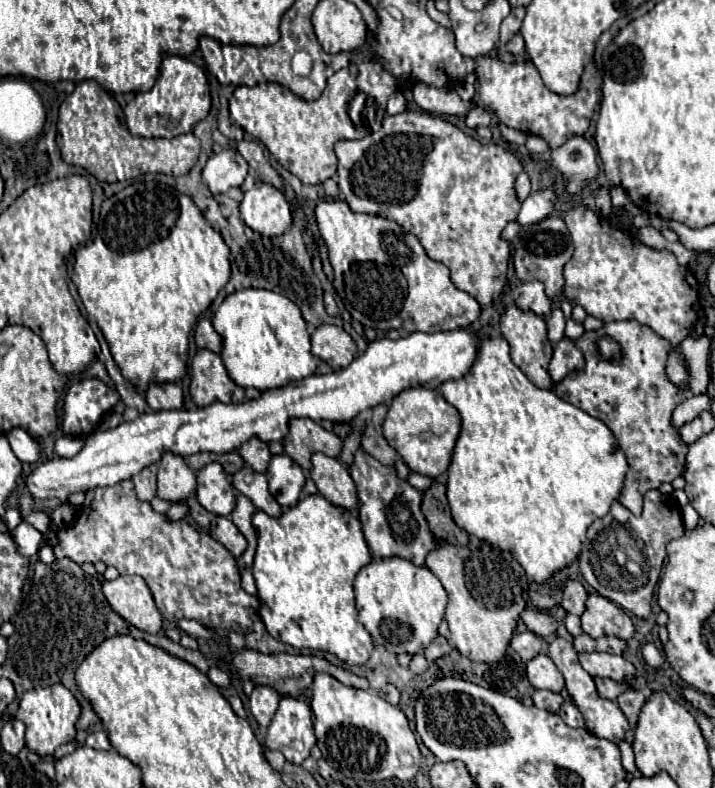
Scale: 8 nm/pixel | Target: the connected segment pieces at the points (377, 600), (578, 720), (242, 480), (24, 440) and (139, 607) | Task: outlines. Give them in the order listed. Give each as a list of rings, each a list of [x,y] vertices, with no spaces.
[[[402,557],[372,559],[372,563],[362,567],[356,575],[354,591],[358,621],[370,633],[374,643],[390,653],[422,653],[438,635],[448,595],[428,567],[416,567]]]
[[[564,705],[564,709],[560,709],[558,715],[572,727],[586,727],[586,721],[576,705]]]
[[[244,467],[244,469],[240,469],[240,473],[236,473],[232,477],[232,483],[240,493],[244,493],[254,503],[256,509],[268,513],[270,517],[282,515],[282,507],[278,505],[278,501],[268,491],[266,473],[258,473],[252,467]]]
[[[16,427],[12,431],[6,433],[6,439],[14,451],[14,455],[24,461],[24,463],[34,463],[38,461],[38,455],[40,455],[40,445],[38,441],[34,441],[32,437],[28,437],[28,433],[24,433],[24,429]]]
[[[122,575],[114,581],[104,581],[102,593],[112,611],[136,629],[152,635],[162,629],[162,615],[158,613],[154,597],[142,577]]]

